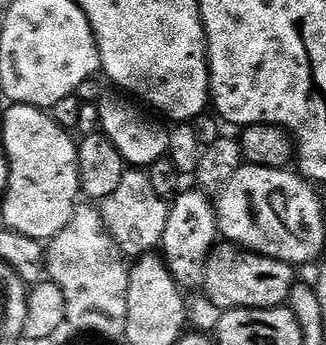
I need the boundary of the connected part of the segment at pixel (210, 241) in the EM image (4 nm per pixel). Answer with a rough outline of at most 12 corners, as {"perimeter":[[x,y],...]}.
{"perimeter":[[183,190],[160,254],[179,287],[201,288],[220,239],[215,200]]}

